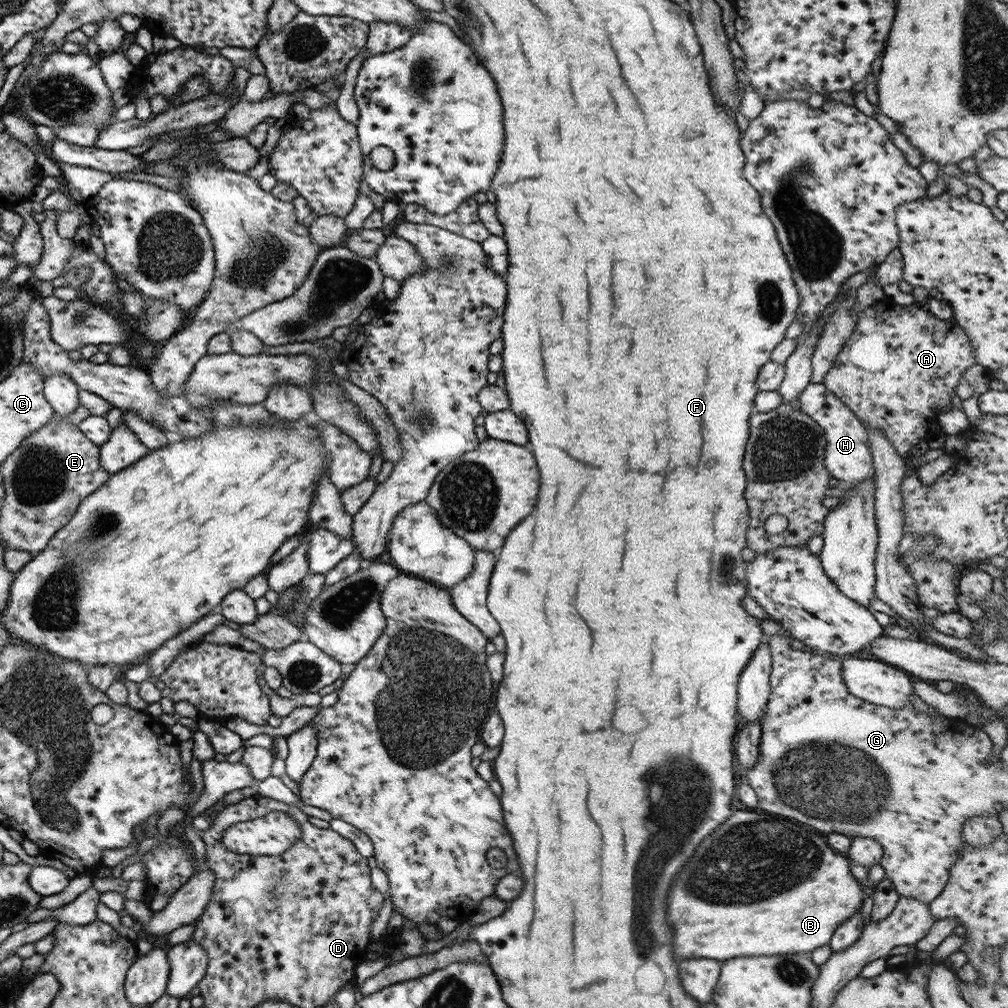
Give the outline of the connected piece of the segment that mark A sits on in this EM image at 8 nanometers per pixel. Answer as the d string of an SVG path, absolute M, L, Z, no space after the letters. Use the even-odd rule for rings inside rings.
M884 297L859 312L851 335L836 354L821 383L867 427L879 428L895 448L897 456L905 459L906 452L919 440L929 441L945 434L939 428L937 415L955 402L955 388L963 372L974 365L976 361L969 337L952 318L937 319L925 307L898 305Z

